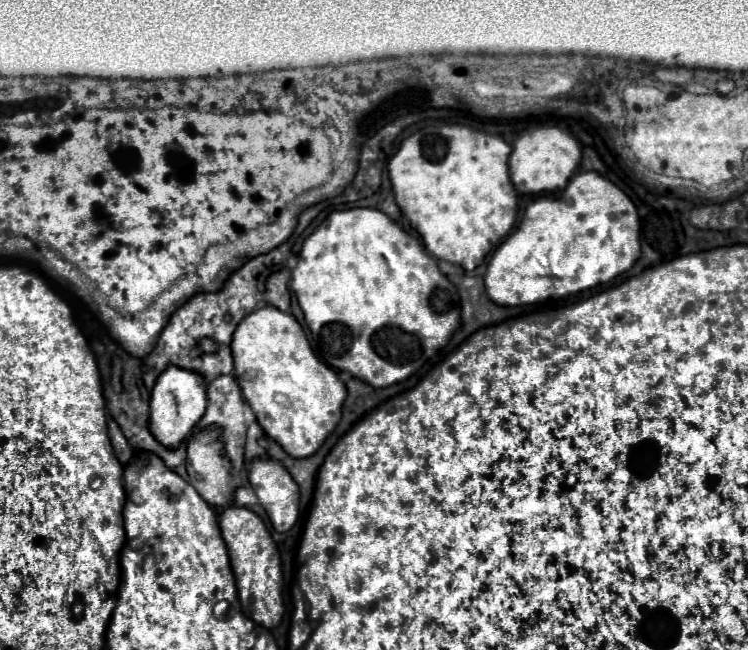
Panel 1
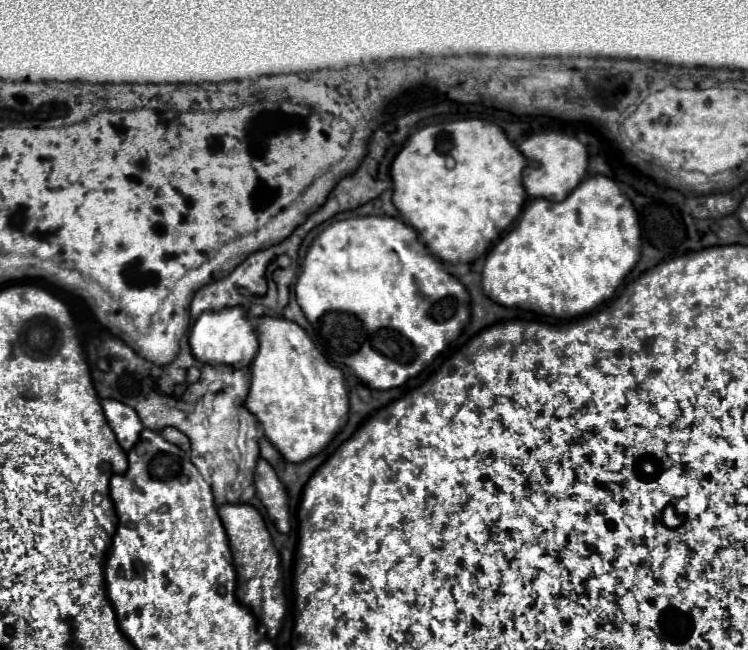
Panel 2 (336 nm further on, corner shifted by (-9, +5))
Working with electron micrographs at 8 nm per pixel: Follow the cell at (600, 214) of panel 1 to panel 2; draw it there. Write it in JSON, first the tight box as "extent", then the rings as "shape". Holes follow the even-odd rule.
{"extent":[482,176,640,320],"shape":[[[590,176],[562,202],[550,204],[550,200],[536,198],[524,208],[518,224],[488,252],[482,270],[482,290],[490,300],[502,306],[536,310],[566,320],[586,314],[610,300],[638,262],[638,256],[640,228],[632,202],[618,190],[612,178]]]}

